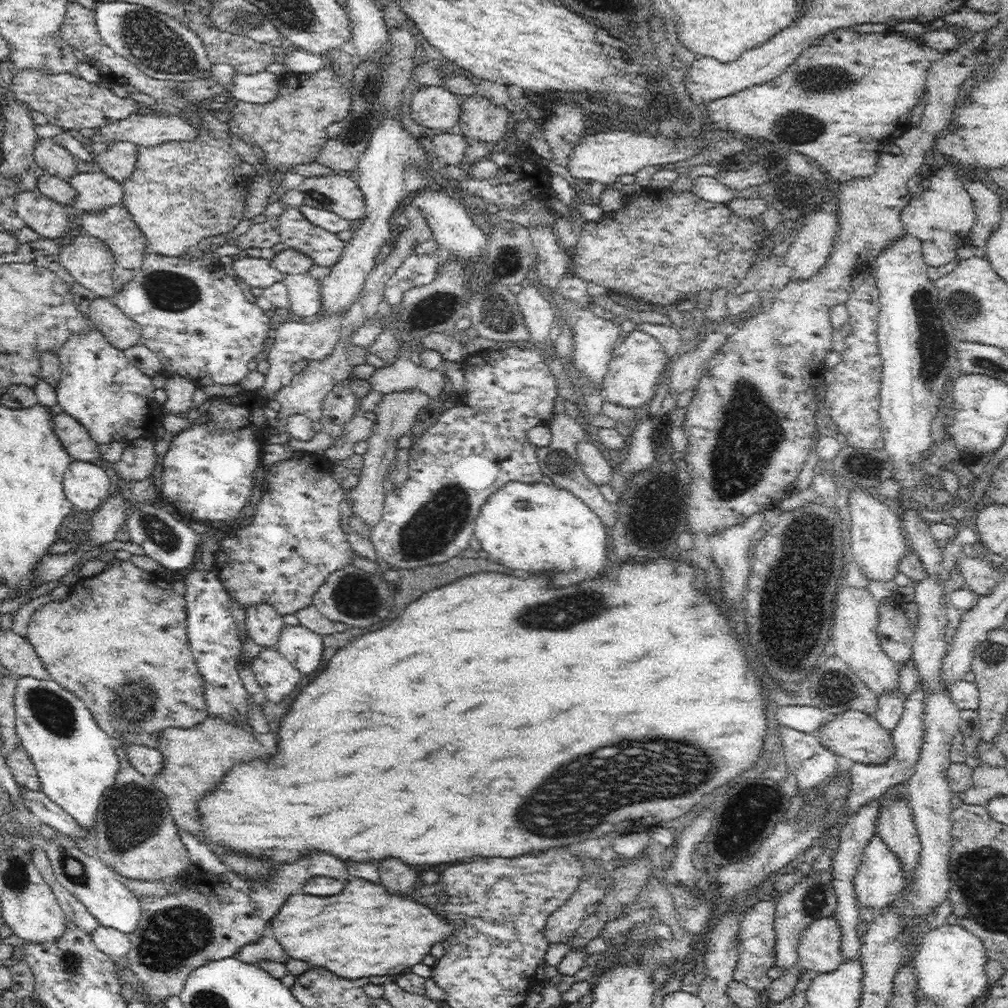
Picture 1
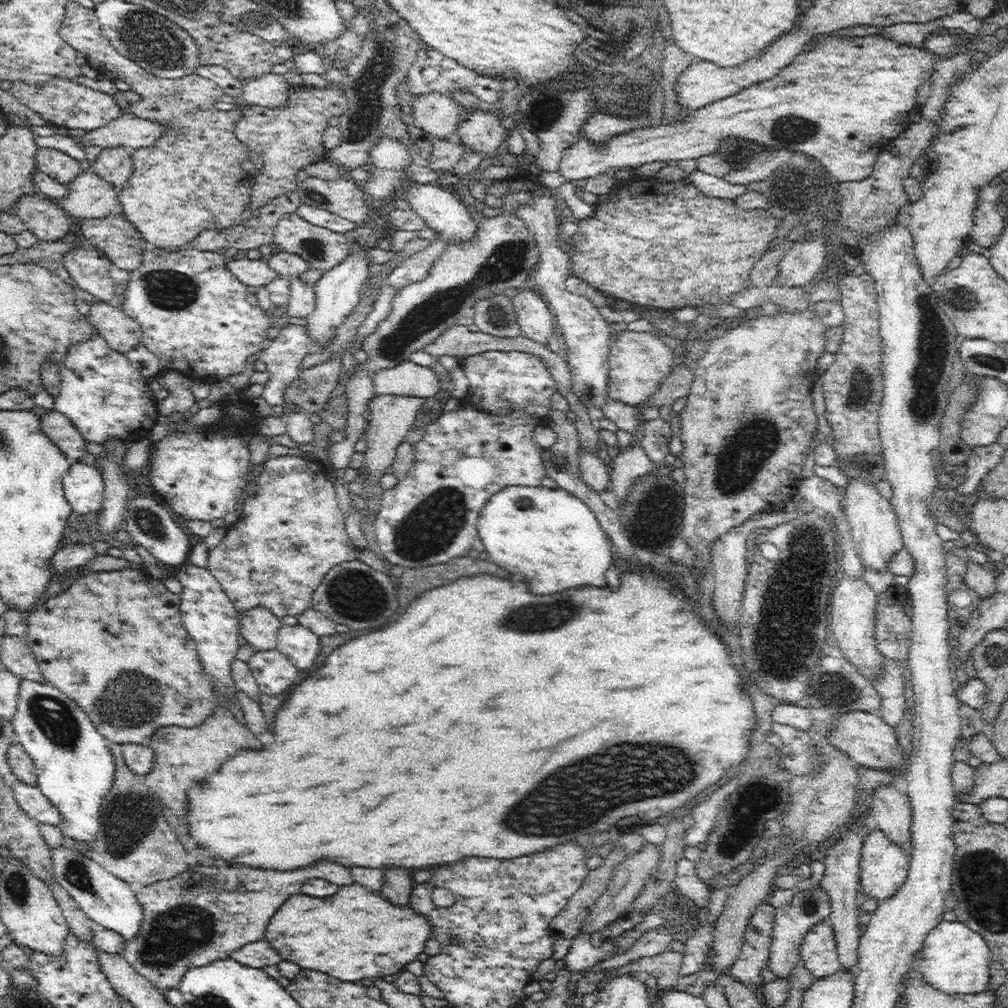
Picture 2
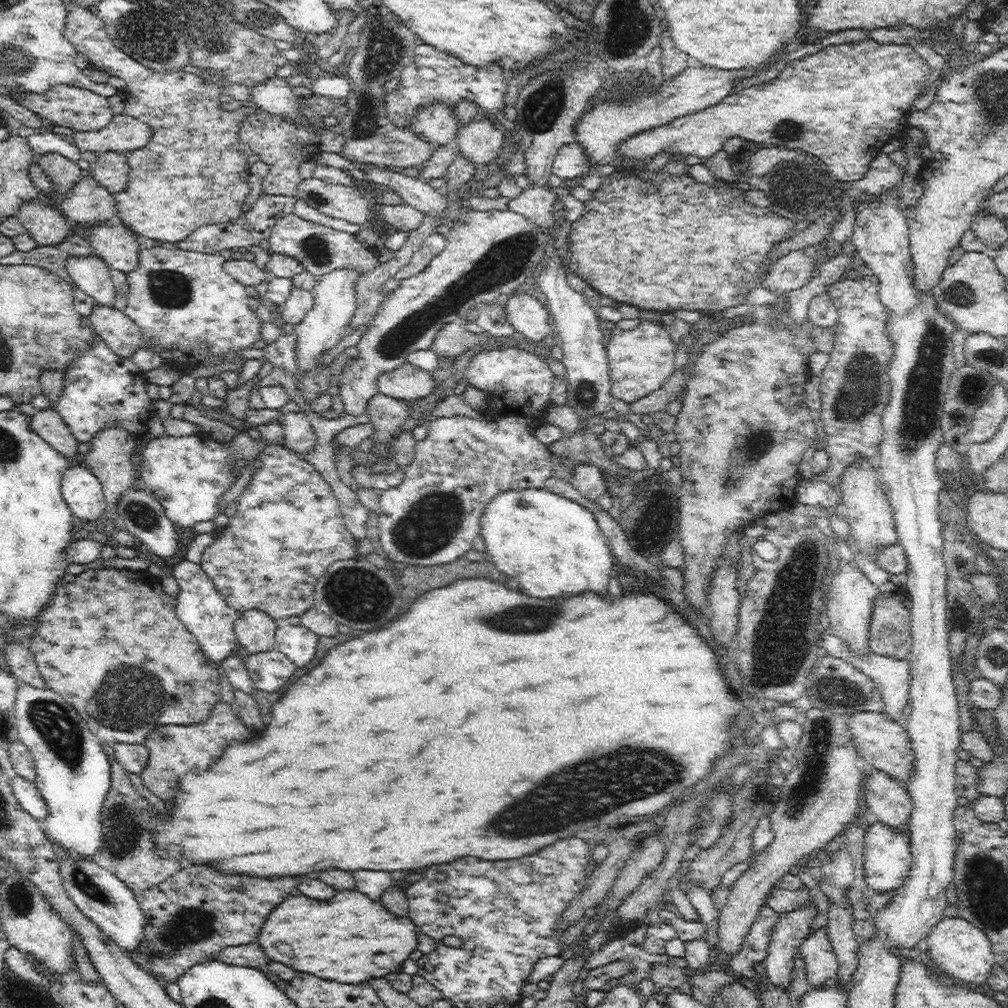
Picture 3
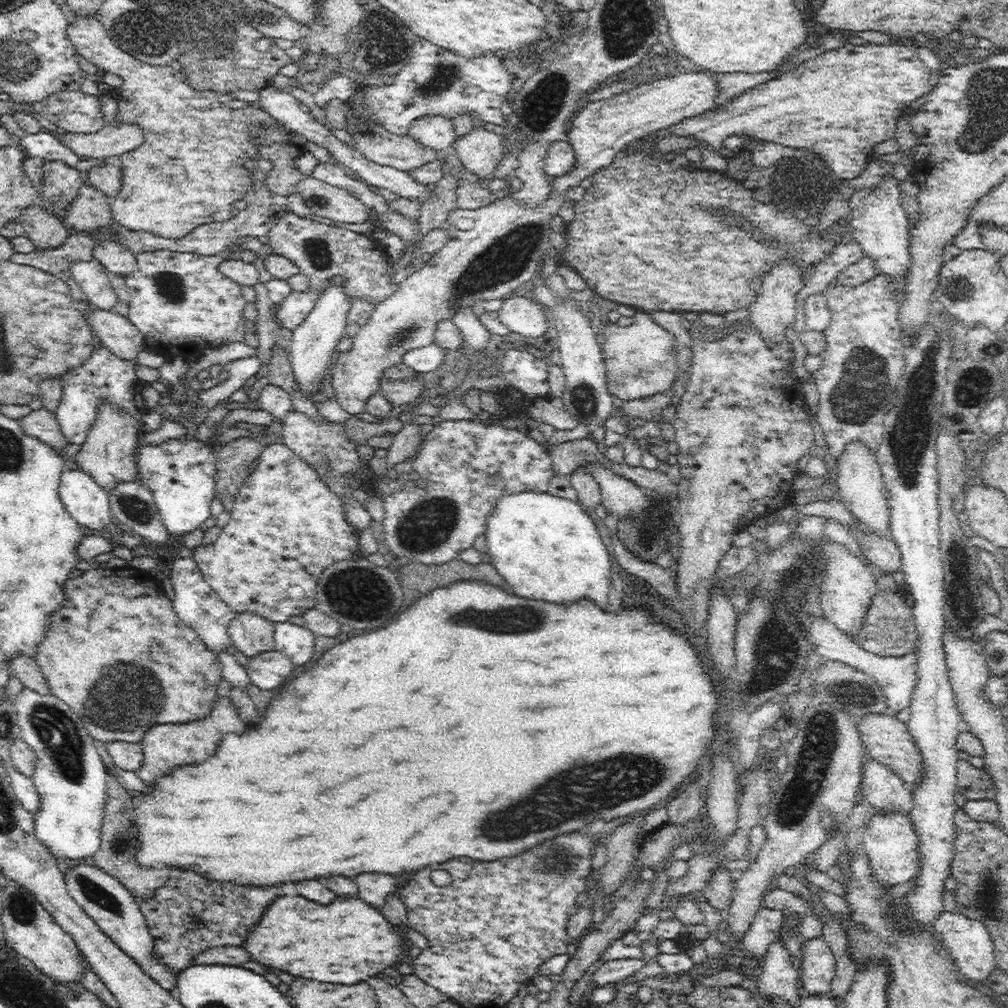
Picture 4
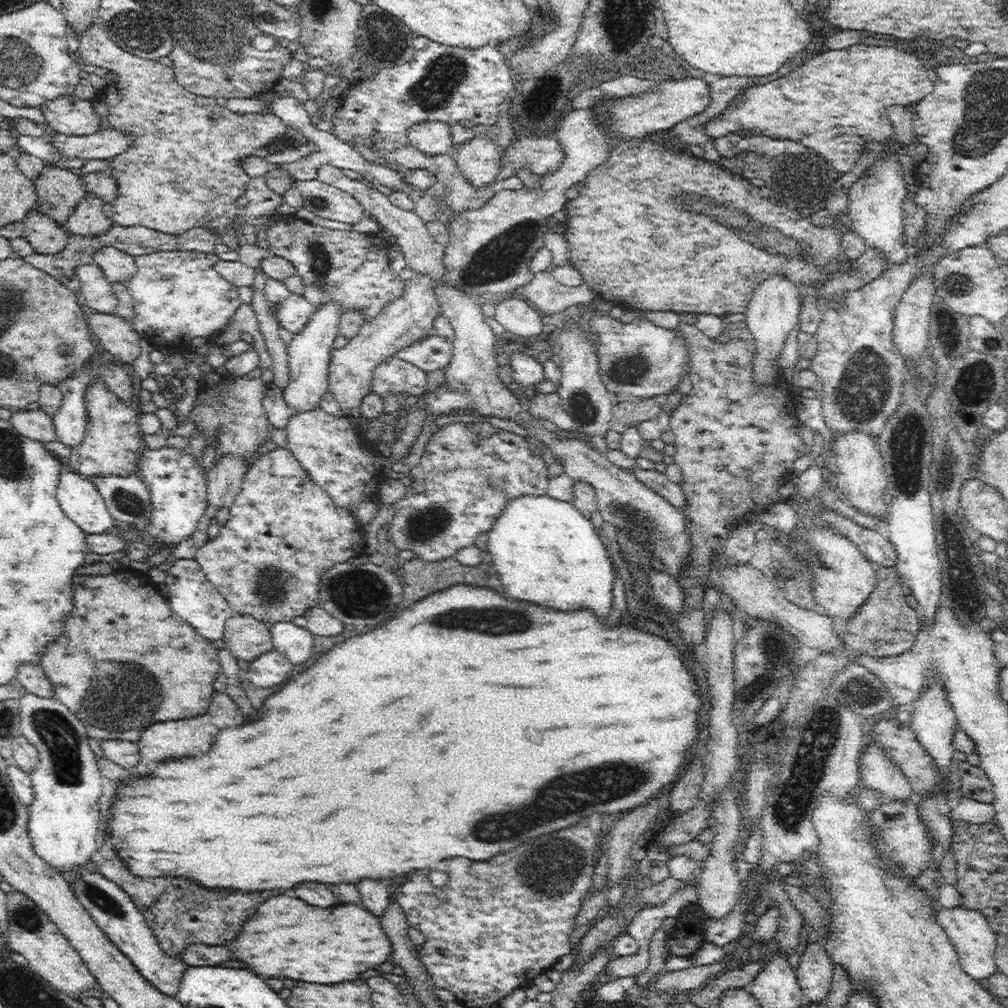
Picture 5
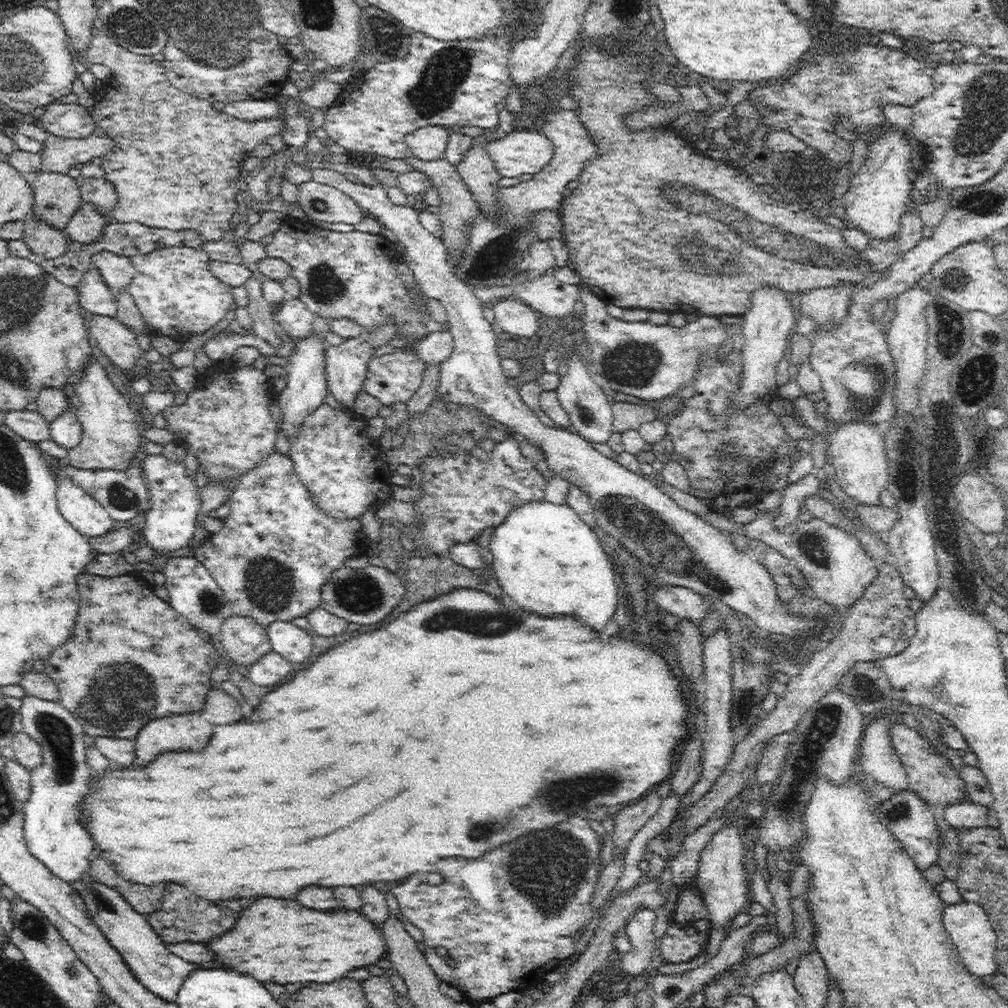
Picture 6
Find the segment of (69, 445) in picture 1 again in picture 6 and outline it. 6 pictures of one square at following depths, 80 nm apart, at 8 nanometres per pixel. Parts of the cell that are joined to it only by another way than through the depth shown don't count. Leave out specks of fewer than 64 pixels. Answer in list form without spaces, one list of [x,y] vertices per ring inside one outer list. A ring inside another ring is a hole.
[[[26,409],[5,411],[4,423],[12,428],[16,434],[33,443],[50,439],[50,427],[48,421],[40,414],[40,411],[28,411]]]

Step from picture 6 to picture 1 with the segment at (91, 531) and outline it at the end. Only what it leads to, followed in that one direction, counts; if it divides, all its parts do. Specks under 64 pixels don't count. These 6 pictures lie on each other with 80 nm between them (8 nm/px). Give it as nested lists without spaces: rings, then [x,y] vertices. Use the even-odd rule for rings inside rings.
[[[72,460],[63,478],[63,491],[75,508],[94,510],[109,496],[110,481],[100,466]]]

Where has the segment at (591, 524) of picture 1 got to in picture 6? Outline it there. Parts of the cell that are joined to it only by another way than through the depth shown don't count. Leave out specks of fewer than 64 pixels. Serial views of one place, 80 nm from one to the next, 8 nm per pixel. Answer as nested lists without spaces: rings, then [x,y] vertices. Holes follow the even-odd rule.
[[[545,499],[532,501],[509,512],[504,522],[494,528],[489,542],[489,550],[493,554],[493,569],[498,583],[518,606],[524,610],[556,616],[556,614],[574,614],[584,624],[594,630],[604,630],[610,616],[616,612],[618,589],[615,571],[606,558],[606,546],[598,539],[593,528],[585,524],[570,507],[565,504],[554,504]]]

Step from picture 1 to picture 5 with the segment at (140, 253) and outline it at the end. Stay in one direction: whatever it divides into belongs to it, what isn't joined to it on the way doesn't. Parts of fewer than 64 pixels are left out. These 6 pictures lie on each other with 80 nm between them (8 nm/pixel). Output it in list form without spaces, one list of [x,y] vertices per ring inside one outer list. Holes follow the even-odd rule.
[[[106,246],[98,250],[93,260],[102,268],[105,278],[111,284],[114,282],[126,284],[138,272],[134,257],[117,250],[114,246]]]

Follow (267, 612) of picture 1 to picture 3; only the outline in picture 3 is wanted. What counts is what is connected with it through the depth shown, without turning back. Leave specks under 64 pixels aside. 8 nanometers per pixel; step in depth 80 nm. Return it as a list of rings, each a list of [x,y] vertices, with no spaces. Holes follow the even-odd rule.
[[[252,609],[240,613],[234,621],[234,633],[239,649],[249,655],[274,649],[277,625],[264,611]]]

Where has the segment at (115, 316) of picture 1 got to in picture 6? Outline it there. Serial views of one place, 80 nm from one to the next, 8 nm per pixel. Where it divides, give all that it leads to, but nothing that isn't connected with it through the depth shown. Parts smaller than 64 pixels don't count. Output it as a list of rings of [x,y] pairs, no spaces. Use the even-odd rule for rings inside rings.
[[[94,315],[94,318],[92,318],[89,324],[89,335],[98,343],[100,352],[108,356],[118,368],[122,369],[124,376],[129,370],[132,371],[138,359],[144,356],[142,349],[140,349],[140,344],[136,339],[137,332],[122,324],[122,322],[115,317],[110,316]]]

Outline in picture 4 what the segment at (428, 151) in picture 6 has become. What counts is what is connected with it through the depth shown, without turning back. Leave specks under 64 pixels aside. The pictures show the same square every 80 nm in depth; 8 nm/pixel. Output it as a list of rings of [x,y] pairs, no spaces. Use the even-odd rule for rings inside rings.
[[[424,115],[417,118],[409,130],[422,147],[450,150],[456,142],[454,123],[450,118],[442,115]]]

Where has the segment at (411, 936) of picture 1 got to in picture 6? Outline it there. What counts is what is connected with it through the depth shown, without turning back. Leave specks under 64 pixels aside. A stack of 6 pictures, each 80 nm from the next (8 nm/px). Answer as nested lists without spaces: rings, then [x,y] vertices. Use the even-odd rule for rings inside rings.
[[[262,898],[238,918],[234,930],[208,944],[226,968],[252,974],[260,982],[324,982],[346,977],[348,972],[377,964],[386,957],[386,943],[378,928],[356,910],[318,912],[296,900]]]

